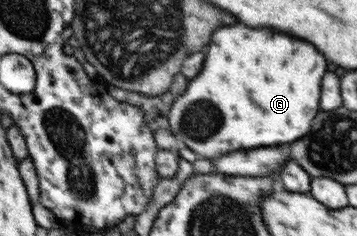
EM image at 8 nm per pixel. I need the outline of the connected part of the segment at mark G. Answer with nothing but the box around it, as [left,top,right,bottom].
[167,27,325,159]

